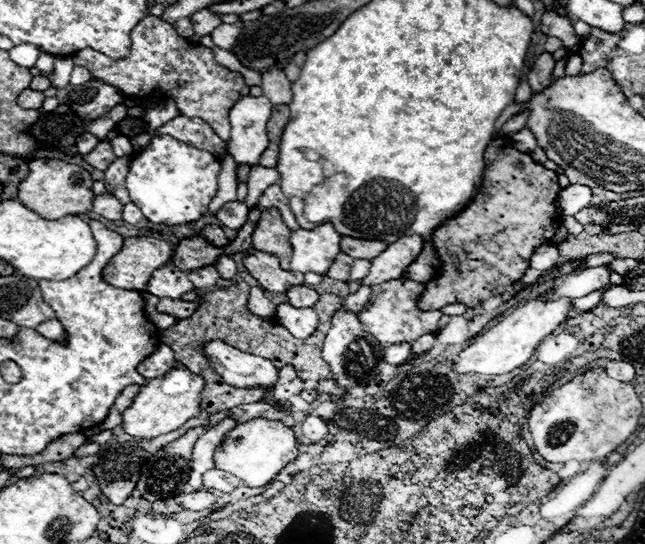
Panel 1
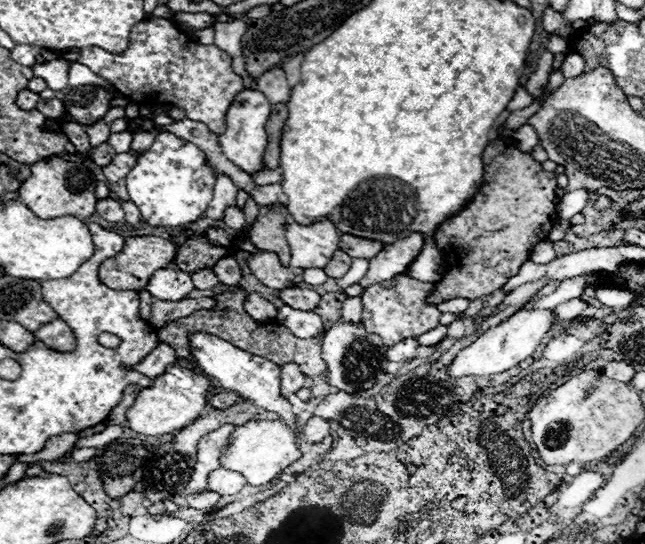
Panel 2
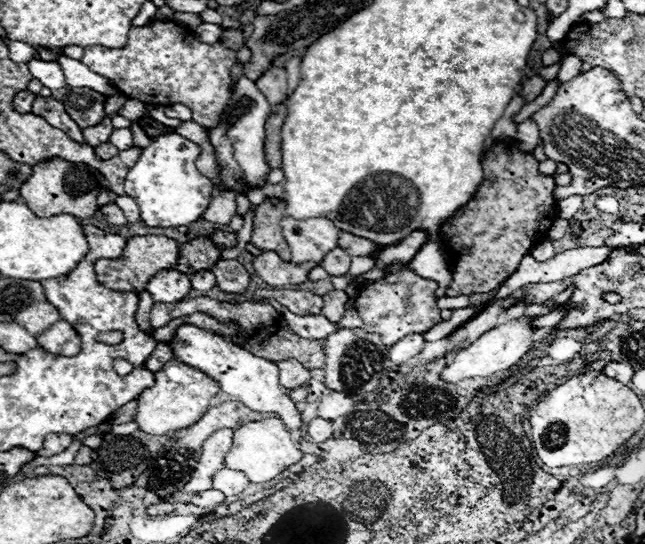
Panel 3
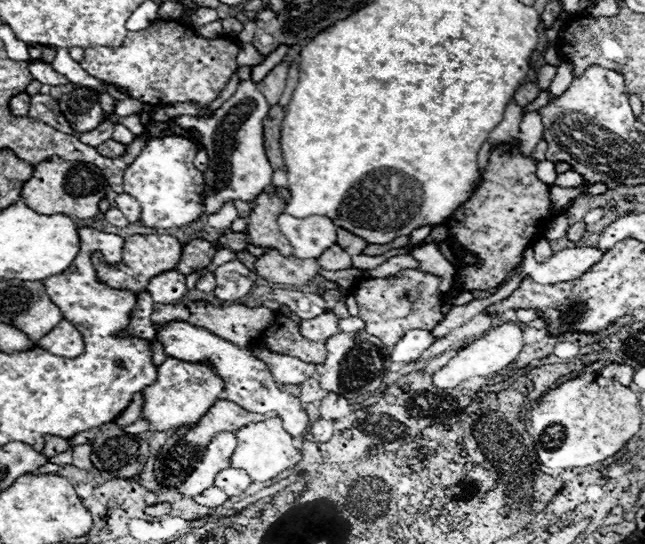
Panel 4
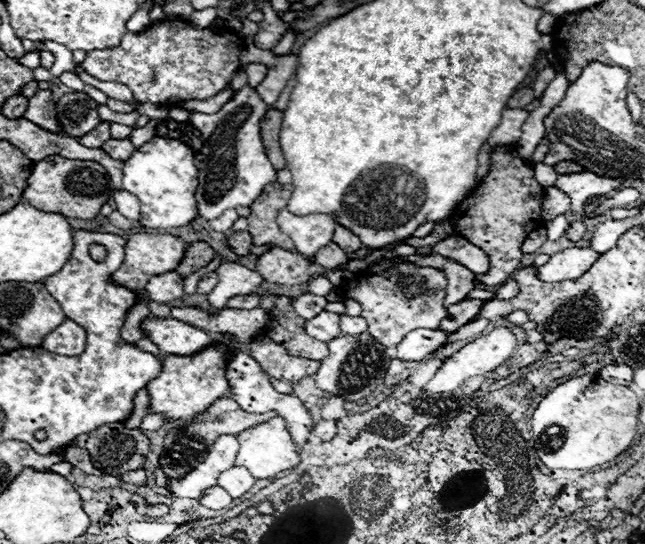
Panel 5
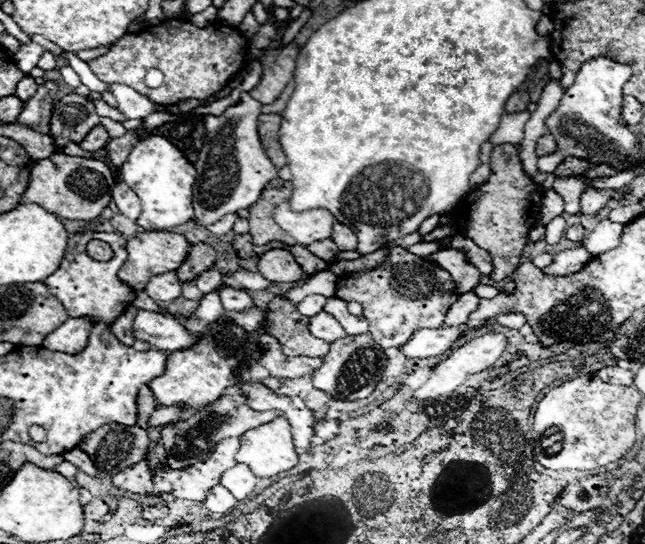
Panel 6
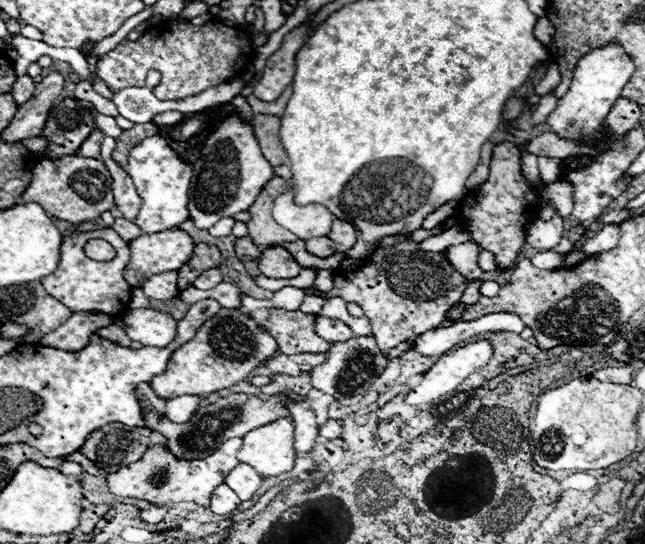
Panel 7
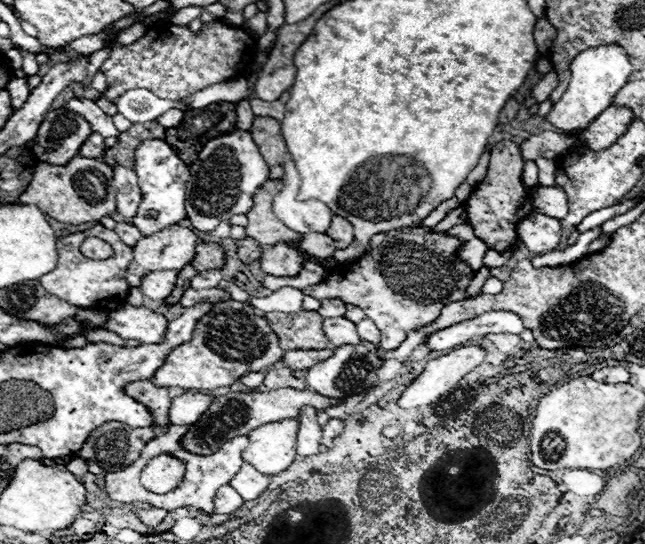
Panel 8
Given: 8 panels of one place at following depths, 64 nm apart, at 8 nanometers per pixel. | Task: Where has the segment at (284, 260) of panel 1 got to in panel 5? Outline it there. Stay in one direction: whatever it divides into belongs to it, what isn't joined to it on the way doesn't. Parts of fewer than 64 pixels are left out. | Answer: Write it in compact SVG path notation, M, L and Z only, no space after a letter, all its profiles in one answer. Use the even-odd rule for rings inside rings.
M272 182L264 192L254 200L250 206L252 214L248 216L248 232L252 236L254 246L264 246L264 244L274 244L276 248L284 250L294 250L292 240L278 228L276 216L278 212L288 204L292 194L292 184L278 184Z

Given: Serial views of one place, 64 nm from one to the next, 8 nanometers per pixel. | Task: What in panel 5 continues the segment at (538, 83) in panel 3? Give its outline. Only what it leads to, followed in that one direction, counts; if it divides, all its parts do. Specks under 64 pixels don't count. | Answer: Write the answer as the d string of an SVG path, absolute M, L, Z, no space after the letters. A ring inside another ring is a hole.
M526 86L526 88L520 88L514 92L514 96L508 100L508 106L510 108L526 108L532 100L534 100L534 90L530 86Z

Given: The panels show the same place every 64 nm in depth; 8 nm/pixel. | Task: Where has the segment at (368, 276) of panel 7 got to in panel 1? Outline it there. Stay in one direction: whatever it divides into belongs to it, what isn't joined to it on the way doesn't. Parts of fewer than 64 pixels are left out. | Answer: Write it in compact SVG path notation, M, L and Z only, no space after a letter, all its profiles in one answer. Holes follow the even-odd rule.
M400 278L400 280L390 280L388 284L380 284L376 288L372 288L372 296L364 308L364 312L360 312L358 320L362 326L366 326L364 330L370 332L372 336L376 336L376 340L380 340L382 344L400 344L400 342L414 342L424 334L432 334L438 330L438 320L442 318L442 312L422 312L418 310L418 300L420 300L420 292L424 290L424 284L412 282L408 278Z

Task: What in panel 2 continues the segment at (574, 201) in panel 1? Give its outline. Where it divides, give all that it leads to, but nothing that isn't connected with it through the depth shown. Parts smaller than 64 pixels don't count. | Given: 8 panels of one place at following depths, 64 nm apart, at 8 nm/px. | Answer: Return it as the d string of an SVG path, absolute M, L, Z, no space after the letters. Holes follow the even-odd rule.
M574 190L574 192L560 192L556 210L560 218L572 218L574 214L582 212L584 206L588 204L588 190Z

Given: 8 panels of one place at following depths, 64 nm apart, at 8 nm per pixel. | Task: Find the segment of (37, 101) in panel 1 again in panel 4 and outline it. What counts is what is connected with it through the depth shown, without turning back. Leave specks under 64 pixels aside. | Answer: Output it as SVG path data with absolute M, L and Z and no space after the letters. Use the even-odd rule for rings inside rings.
M20 92L16 94L12 100L10 100L10 112L14 116L26 116L30 110L30 94L26 92Z

